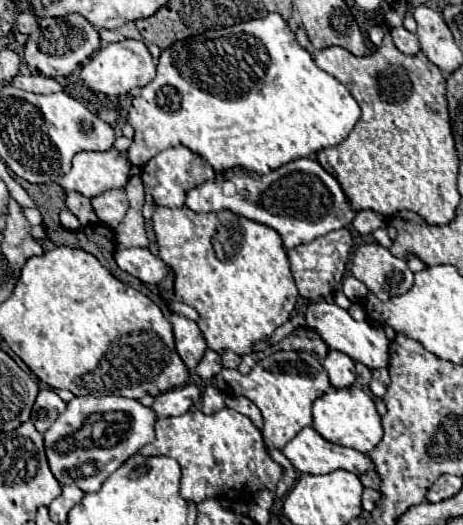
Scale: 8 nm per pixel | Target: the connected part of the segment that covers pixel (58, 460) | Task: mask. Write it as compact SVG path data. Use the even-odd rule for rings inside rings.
M113 395L75 397L45 433L45 451L55 479L63 485L77 485L85 493L101 489L117 467L121 467L143 445L153 441L155 419L155 413L135 399ZM127 425L131 425L131 433L127 433Z

